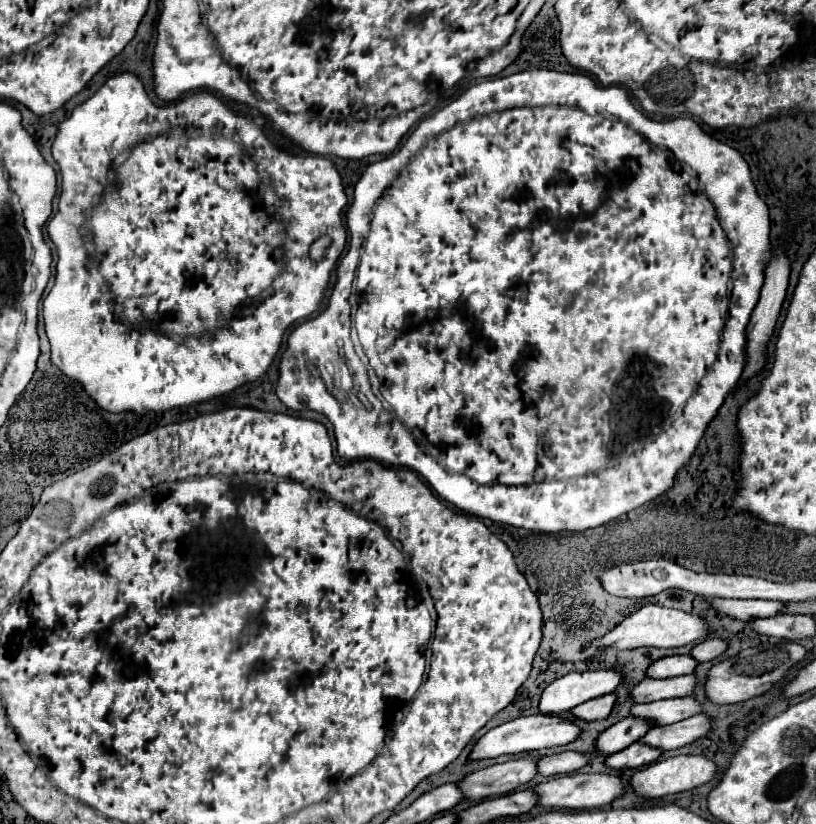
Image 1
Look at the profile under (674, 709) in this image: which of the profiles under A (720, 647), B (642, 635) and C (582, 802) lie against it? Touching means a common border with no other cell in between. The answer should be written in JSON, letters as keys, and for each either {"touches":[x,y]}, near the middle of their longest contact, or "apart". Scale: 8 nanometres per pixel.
{"A":"apart","B":"apart","C":"apart"}

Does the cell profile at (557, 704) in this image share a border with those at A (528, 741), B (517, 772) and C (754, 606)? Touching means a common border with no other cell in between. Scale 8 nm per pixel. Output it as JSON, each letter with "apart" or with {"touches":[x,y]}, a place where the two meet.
{"A":{"touches":[549,713]},"B":"apart","C":"apart"}

